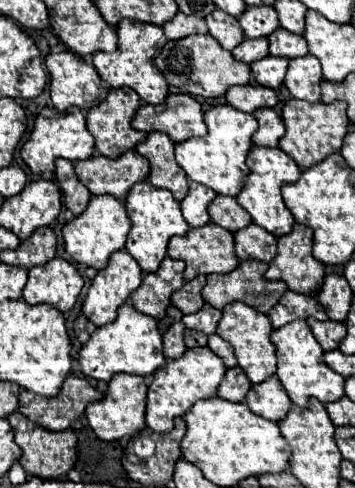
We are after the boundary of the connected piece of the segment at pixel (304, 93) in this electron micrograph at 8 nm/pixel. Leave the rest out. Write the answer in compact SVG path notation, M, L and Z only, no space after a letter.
M313 55L289 59L289 69L285 75L285 87L297 99L317 103L321 97L319 83L323 79L319 59Z

